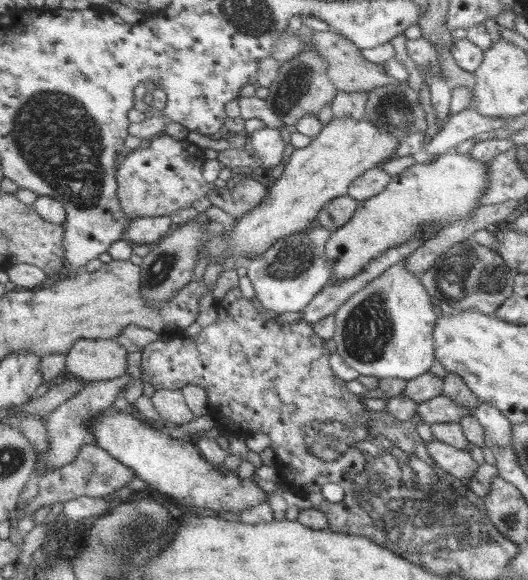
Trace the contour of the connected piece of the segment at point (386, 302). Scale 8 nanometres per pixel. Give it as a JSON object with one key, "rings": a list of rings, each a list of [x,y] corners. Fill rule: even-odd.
{"rings":[[[401,259],[377,278],[370,280],[359,292],[351,295],[334,312],[336,331],[332,339],[336,342],[336,353],[363,376],[377,376],[380,380],[401,379],[406,382],[421,376],[429,371],[436,359],[433,329],[438,316],[431,306],[433,301],[417,273],[411,272],[406,267],[406,260]]]}

